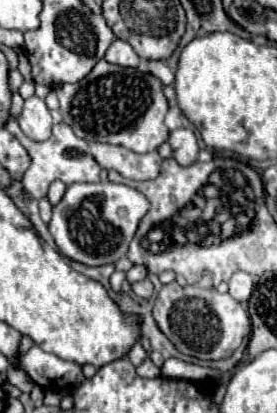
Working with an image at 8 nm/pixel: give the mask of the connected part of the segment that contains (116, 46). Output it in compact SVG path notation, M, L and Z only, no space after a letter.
M119 38L111 42L111 46L105 54L105 60L111 64L117 64L117 66L131 66L131 68L135 68L141 62L141 58L131 48L131 44L127 44L125 40L119 40Z

